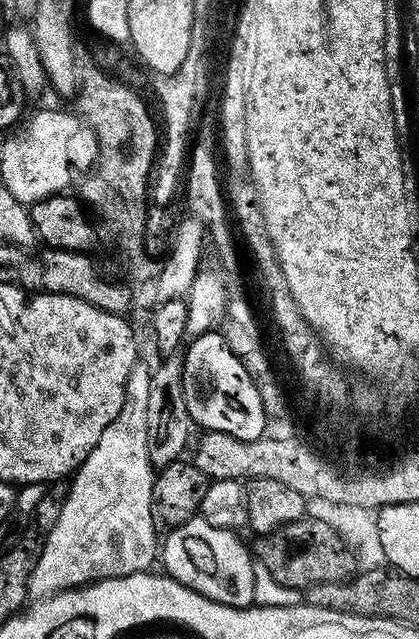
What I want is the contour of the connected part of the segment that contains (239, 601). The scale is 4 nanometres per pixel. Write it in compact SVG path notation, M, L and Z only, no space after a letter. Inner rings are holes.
M197 517L186 521L181 527L171 528L167 532L168 540L162 543L163 570L171 579L176 579L182 585L194 589L194 593L202 593L215 603L230 605L231 607L251 607L254 604L254 555L237 532L227 531L222 528L214 528L204 517Z

